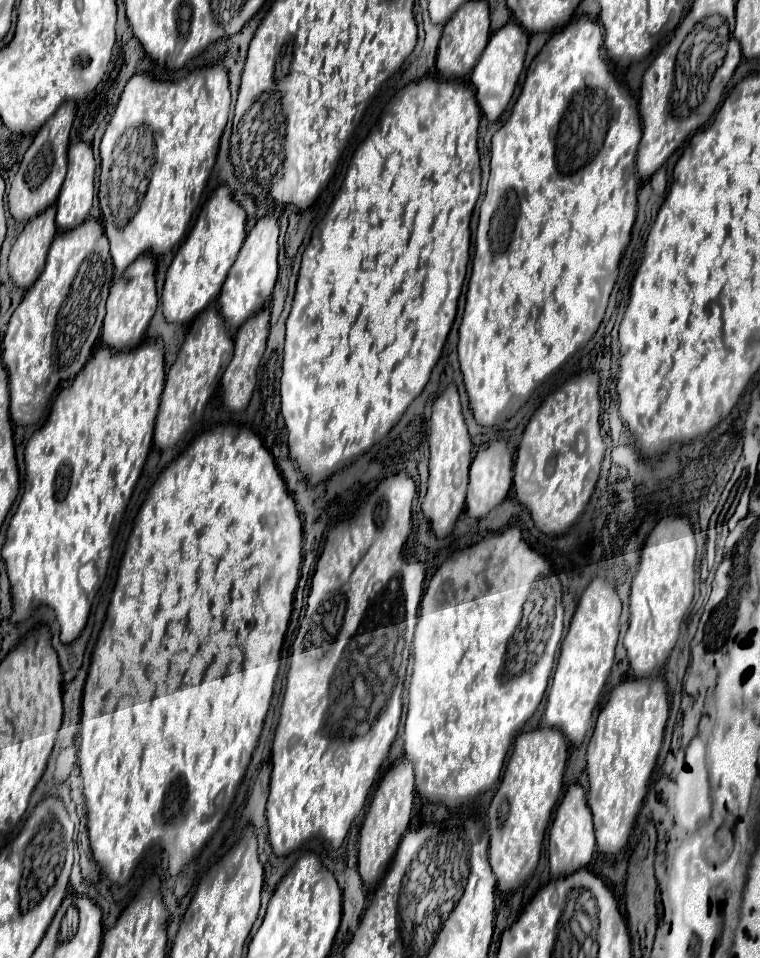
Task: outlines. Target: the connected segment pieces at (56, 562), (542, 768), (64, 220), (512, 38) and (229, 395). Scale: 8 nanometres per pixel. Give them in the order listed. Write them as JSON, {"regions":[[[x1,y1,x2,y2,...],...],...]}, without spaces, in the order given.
{"regions":[[[148,342,136,350,114,354,108,348,100,348,86,362,74,384,56,396,46,424,28,440,24,452,26,486,2,546,2,558,12,584,14,624,24,622,40,604,44,604,54,610,64,644,74,642,84,630,101,580,90,560,100,556,106,546,104,540,112,540,110,530,114,516,120,510,124,512,132,486,146,462,152,446,158,404,164,390,164,376,164,352,160,342]],[[556,728,524,732,514,742,512,756,488,810,490,864,498,878,498,890,502,892,516,892,538,866,542,840,562,792,566,758,566,738]],[[86,142,72,144,68,150,68,174,56,202,56,224,60,230,72,230,86,220,94,200,94,172,92,146]],[[508,22,496,34,492,34,488,46,484,48,484,52,480,56,480,62,474,66,472,84,476,88,476,100,488,120,498,120,500,114,506,110,506,106,516,90,520,72,524,68,526,46,528,46,528,34,524,32,524,28,516,22]],[[262,310,256,316,252,316,250,320,246,320,246,324,242,324,242,328,236,334,234,340,234,358,230,360,228,368,222,374,222,390,224,390,224,406,230,412,240,412,248,406,254,386,256,386,256,370,260,366,264,348,266,348,266,338,268,338,268,322,270,322,270,312]]]}

